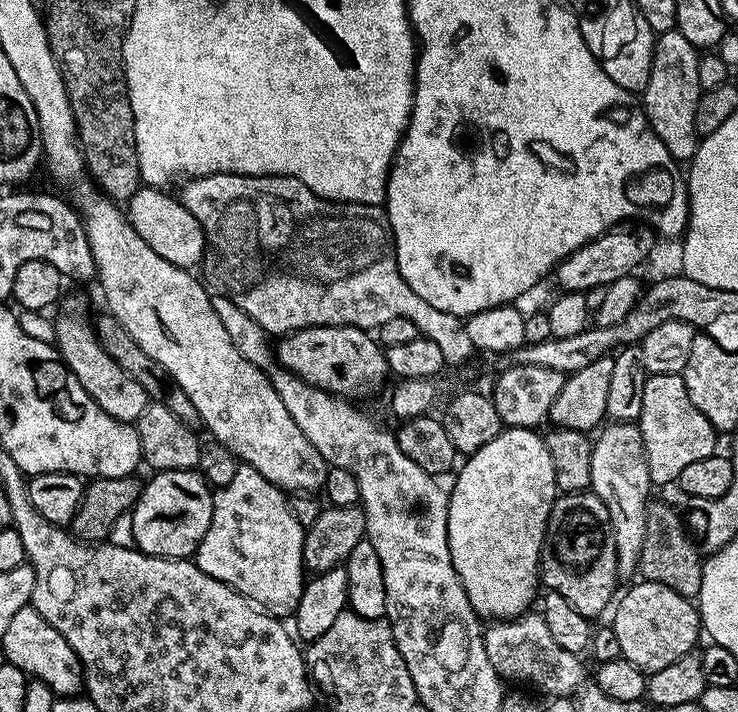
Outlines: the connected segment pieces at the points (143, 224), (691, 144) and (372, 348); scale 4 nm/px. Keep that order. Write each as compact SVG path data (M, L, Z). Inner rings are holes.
M142 186L126 201L126 219L132 229L158 254L158 258L166 258L179 268L195 269L204 259L204 250L208 243L204 237L202 226L198 226L198 218L186 210L183 200L175 195L167 196L167 191Z
M673 30L659 33L652 55L650 82L642 93L642 107L648 126L654 130L654 134L658 134L662 146L666 146L666 150L670 150L678 162L691 161L698 143L694 114L698 110L702 91L698 82L700 57L701 53L693 44L686 42L680 32Z
M318 326L317 328L303 328L297 332L289 332L275 345L274 356L277 361L283 366L287 372L292 372L298 378L302 378L302 382L306 382L315 388L321 388L324 392L331 392L333 396L341 398L356 398L352 396L372 396L384 384L384 379L389 379L390 373L388 370L388 358L383 347L379 348L374 341L371 340L369 333L362 328L351 328L350 326Z

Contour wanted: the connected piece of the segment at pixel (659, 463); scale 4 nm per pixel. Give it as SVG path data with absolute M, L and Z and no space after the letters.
M680 374L649 375L642 390L642 410L638 421L649 464L649 478L653 485L672 486L679 481L682 470L702 458L710 458L717 451L718 433L712 423L690 402L686 382Z

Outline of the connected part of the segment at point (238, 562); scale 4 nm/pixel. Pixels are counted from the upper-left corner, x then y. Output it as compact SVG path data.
M241 463L230 482L213 491L212 498L213 520L195 550L195 564L210 578L218 578L218 582L238 590L270 615L295 617L306 583L306 528L292 513L289 497L258 470Z

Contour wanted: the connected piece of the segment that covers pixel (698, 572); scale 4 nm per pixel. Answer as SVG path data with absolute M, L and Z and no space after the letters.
M667 502L647 505L648 529L646 542L643 543L639 564L639 575L650 582L658 582L662 586L670 586L678 594L689 598L699 597L702 590L702 552L697 541L688 537L684 524L680 521L680 512Z

